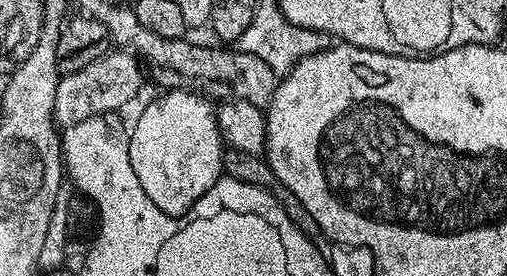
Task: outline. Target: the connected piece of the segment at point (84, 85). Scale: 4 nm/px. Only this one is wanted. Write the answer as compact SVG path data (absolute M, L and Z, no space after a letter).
M111 49L100 56L92 65L76 69L76 73L62 75L56 85L56 105L54 122L65 129L76 125L76 121L85 121L87 117L118 113L129 99L138 95L144 79L144 67L139 56L125 49Z

